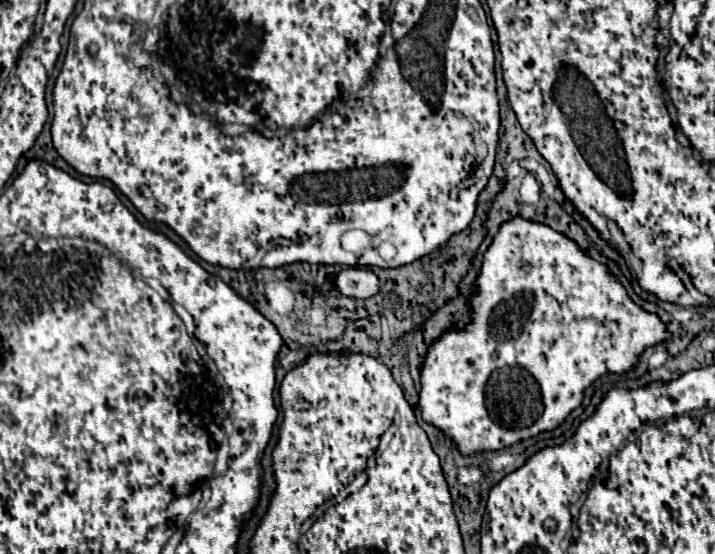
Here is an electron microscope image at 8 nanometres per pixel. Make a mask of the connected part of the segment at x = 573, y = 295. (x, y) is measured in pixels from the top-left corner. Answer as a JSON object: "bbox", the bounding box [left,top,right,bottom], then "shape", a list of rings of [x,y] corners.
{"bbox":[418,217,670,455],"shape":[[[522,217],[506,221],[500,227],[498,235],[494,237],[492,245],[488,247],[488,251],[484,255],[484,265],[482,265],[482,271],[476,279],[476,285],[478,285],[478,293],[472,299],[472,303],[474,303],[472,323],[464,331],[444,333],[428,349],[424,367],[420,371],[422,391],[420,391],[420,403],[418,403],[424,421],[428,421],[430,425],[438,427],[444,435],[448,435],[456,443],[456,447],[466,455],[472,455],[472,453],[478,453],[478,451],[496,451],[496,449],[502,449],[502,447],[510,447],[512,443],[528,439],[528,437],[532,437],[540,431],[550,431],[550,429],[558,427],[564,421],[564,417],[570,415],[570,411],[580,405],[582,393],[590,383],[594,383],[604,373],[624,373],[624,371],[628,371],[646,347],[662,343],[670,337],[670,333],[666,331],[666,325],[654,313],[646,313],[640,307],[636,307],[630,301],[630,297],[626,295],[624,287],[608,273],[608,269],[602,263],[584,255],[582,249],[574,241],[564,237],[562,233],[558,233],[558,231],[546,227],[546,225],[526,221]]]}

